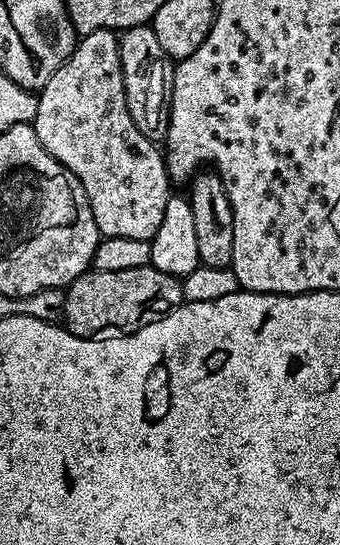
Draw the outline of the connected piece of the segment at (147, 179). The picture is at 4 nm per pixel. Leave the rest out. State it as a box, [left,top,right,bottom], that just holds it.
[33,28,169,240]

